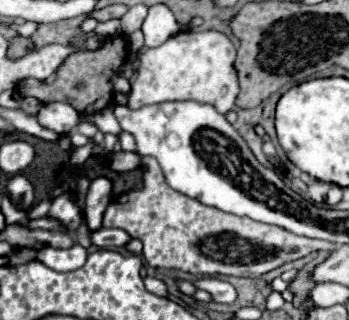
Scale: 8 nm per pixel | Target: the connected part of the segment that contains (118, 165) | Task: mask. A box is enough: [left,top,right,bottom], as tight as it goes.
[112,151,140,173]

